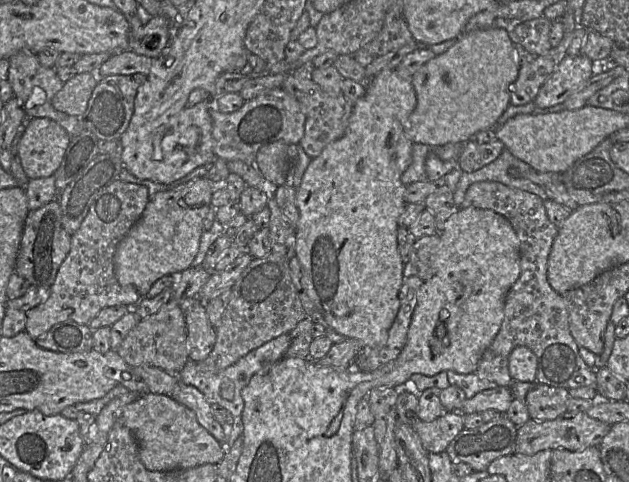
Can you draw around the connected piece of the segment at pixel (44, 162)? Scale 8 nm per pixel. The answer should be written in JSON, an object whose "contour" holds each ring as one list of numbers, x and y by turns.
{"contour":[[31,118,18,146,29,179,45,178,58,170,71,136,54,120]]}

